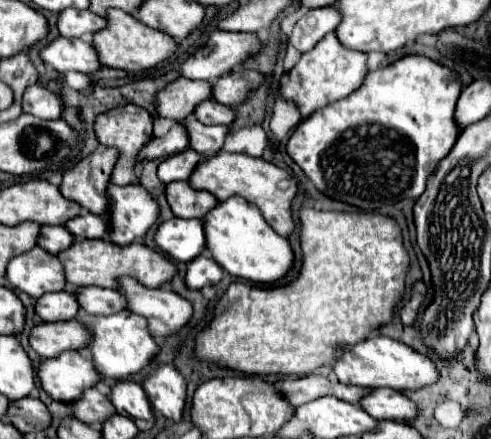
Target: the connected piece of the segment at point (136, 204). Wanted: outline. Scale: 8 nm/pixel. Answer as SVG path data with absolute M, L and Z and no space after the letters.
M109 186L107 198L111 204L111 242L127 246L145 238L149 228L159 218L157 200L141 186Z

